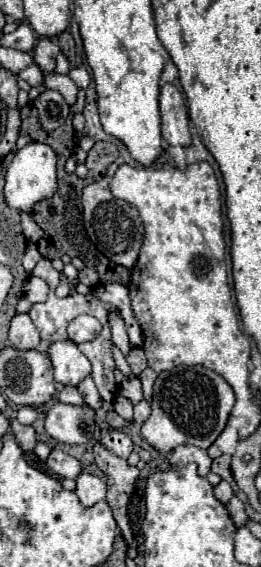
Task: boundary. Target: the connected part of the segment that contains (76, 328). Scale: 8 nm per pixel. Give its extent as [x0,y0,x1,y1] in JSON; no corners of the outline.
[68,314,102,342]

